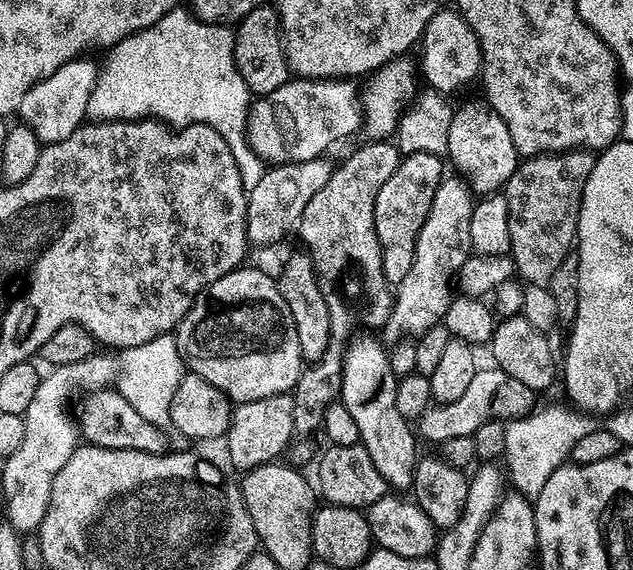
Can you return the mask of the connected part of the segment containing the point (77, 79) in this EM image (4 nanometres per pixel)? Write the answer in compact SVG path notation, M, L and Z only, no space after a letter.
M78 57L59 65L59 69L55 69L45 79L31 85L27 93L23 93L19 115L25 118L22 120L43 145L71 137L71 133L75 133L75 129L86 122L87 105L91 101L91 91L97 84L98 70L98 64L93 64L89 57Z

